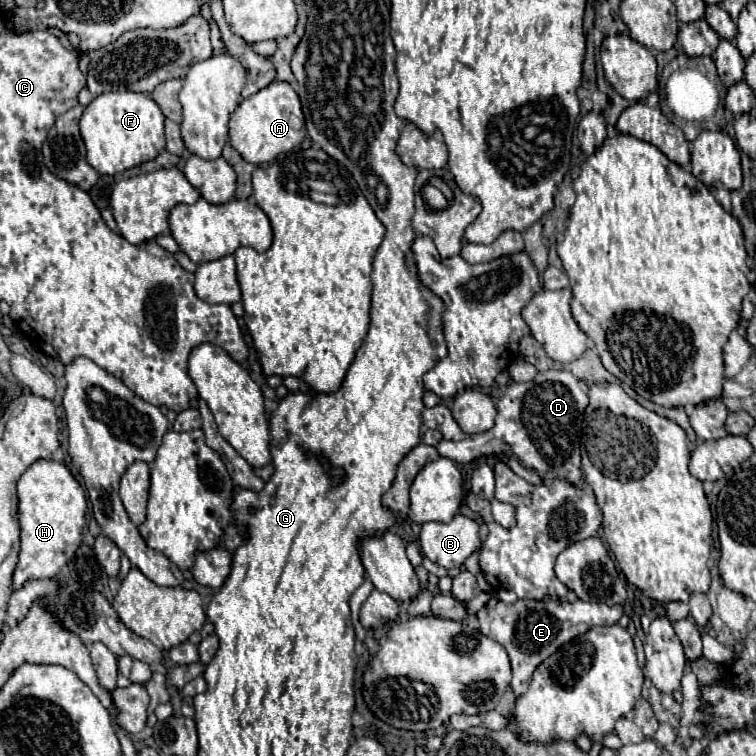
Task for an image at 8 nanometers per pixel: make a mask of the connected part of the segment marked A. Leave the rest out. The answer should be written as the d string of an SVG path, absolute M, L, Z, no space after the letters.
M281 80L271 82L267 88L243 100L229 120L231 146L251 164L271 162L281 152L289 152L301 146L305 134L307 130L305 130L305 118L299 96L289 82L281 82Z

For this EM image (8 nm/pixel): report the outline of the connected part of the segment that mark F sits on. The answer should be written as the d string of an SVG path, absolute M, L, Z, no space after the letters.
M107 92L97 96L81 116L81 136L87 148L87 162L99 174L119 174L127 168L155 160L165 150L165 116L149 94Z

